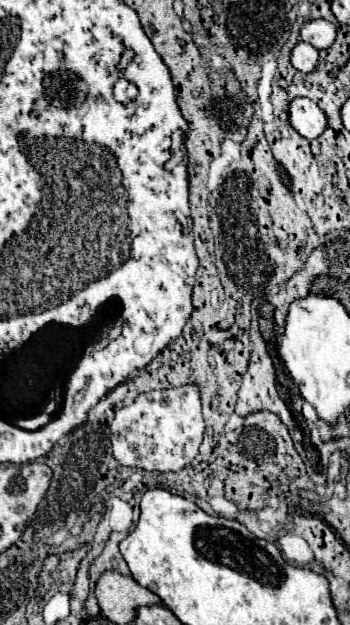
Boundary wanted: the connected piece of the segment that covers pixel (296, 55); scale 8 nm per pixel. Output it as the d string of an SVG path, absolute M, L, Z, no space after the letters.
M297 42L297 46L291 50L291 64L295 70L303 74L311 72L317 66L317 58L319 58L319 52L305 42Z

